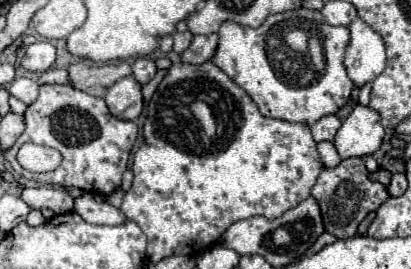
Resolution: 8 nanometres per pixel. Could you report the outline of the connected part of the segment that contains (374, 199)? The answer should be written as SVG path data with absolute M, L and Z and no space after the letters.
M350 157L350 159L344 159L338 167L322 169L316 185L312 187L312 197L320 205L326 233L332 233L338 239L348 239L358 233L360 221L370 211L376 211L390 195L382 183L370 179L370 173L364 167L364 161L360 157Z

